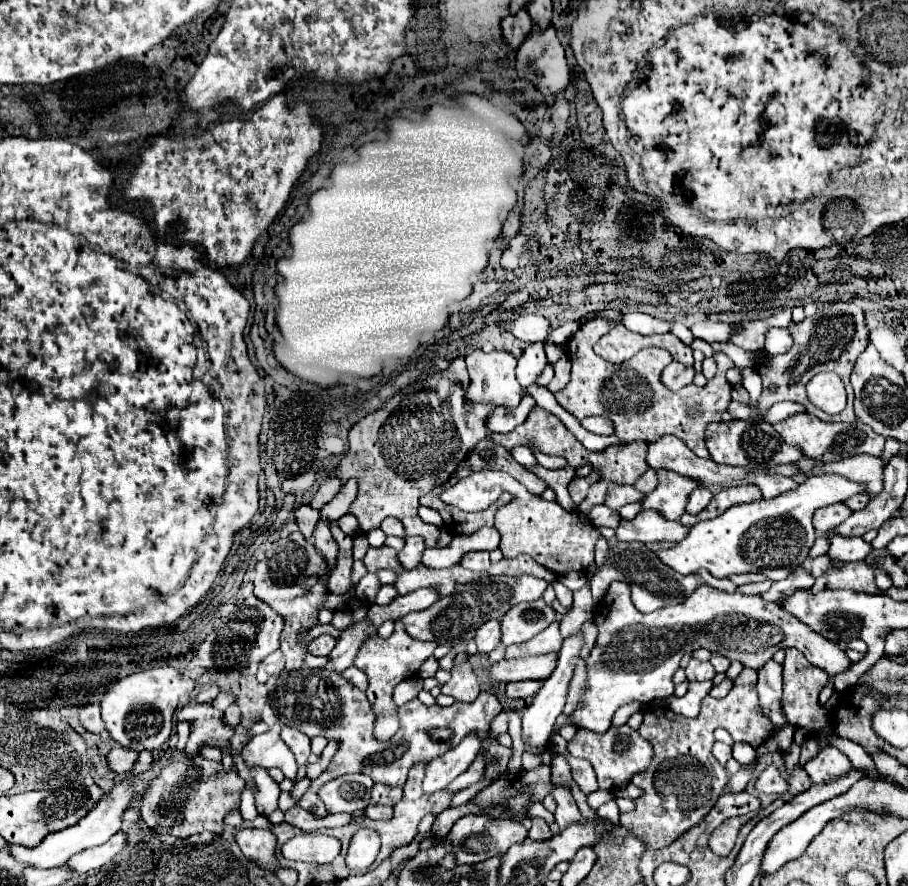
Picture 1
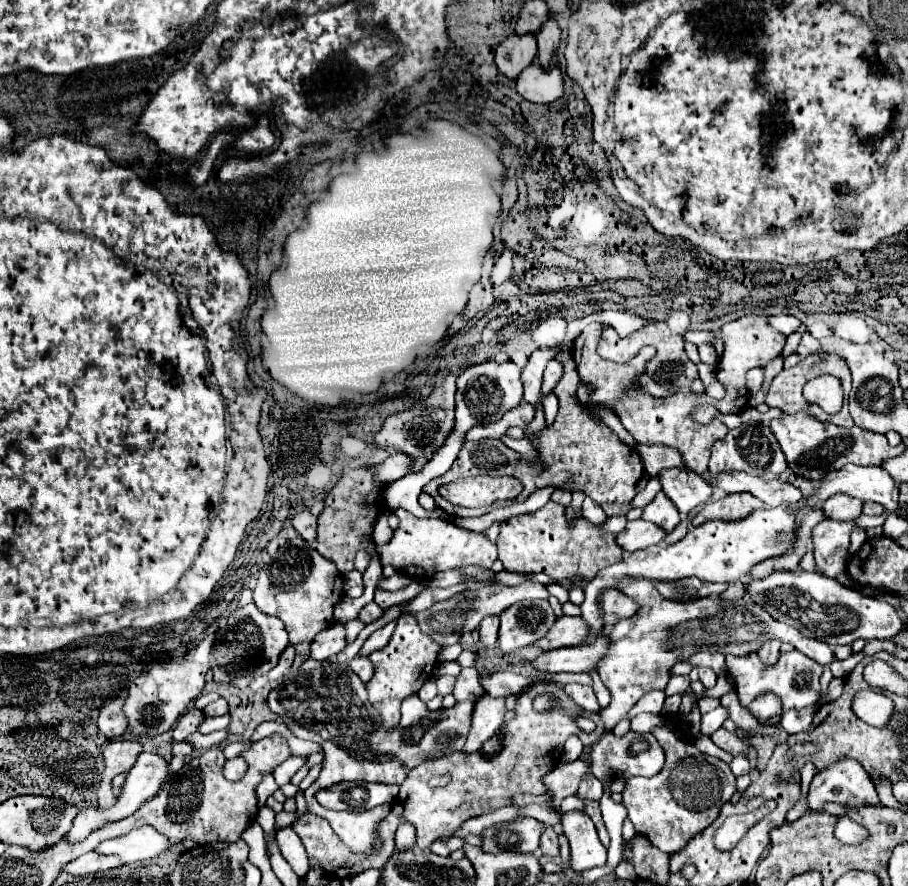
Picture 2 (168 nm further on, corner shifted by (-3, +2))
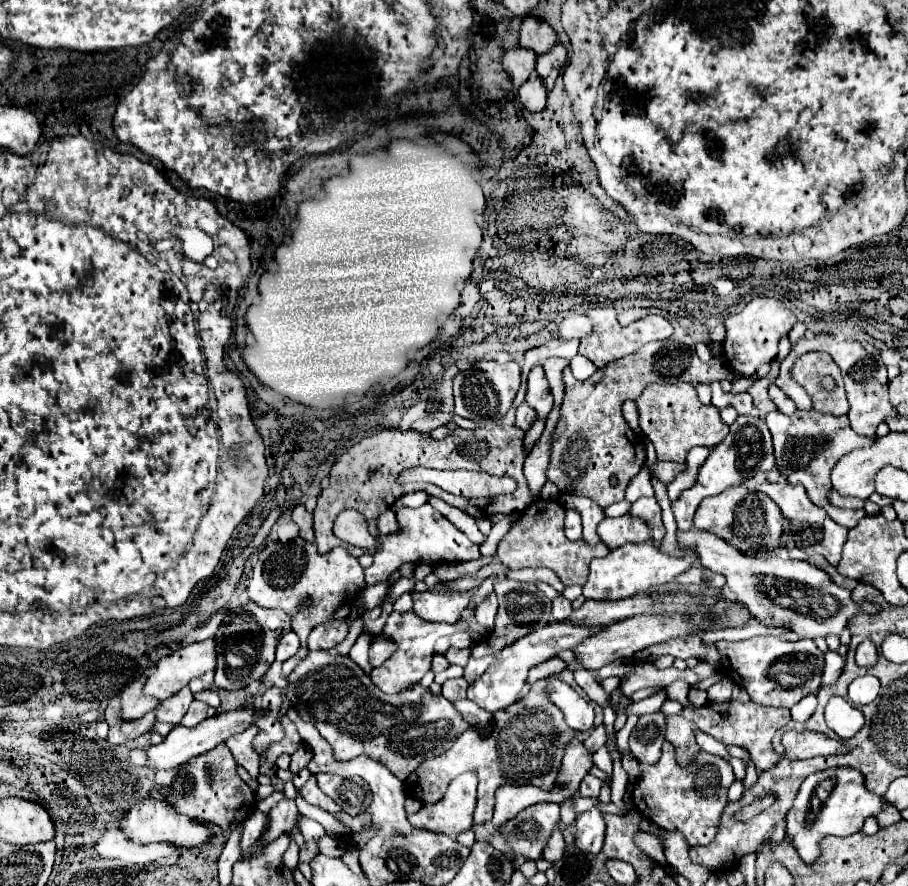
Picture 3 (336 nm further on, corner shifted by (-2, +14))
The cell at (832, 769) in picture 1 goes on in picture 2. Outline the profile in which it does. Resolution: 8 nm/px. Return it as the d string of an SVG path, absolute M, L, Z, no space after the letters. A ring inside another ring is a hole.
M835 761L813 777L807 793L811 811L823 811L825 803L839 803L849 809L879 807L879 797L873 781L857 761Z

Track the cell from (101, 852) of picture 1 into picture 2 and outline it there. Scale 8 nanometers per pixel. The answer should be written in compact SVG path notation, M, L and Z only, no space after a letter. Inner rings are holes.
M143 825L127 835L103 841L95 851L103 855L119 855L125 863L139 863L167 853L173 843L161 835L153 825Z

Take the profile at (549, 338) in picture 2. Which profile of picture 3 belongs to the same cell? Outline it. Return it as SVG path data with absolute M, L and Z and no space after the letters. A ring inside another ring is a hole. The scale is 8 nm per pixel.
M570 313L566 317L560 317L554 321L556 327L558 327L558 335L564 337L564 339L582 339L584 335L590 333L590 321L588 317L582 313Z

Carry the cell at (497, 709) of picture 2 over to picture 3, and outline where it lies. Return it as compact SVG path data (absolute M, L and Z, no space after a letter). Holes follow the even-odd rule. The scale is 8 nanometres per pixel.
M566 621L550 623L546 627L540 627L540 629L532 631L530 635L518 639L514 645L508 645L502 651L496 653L494 663L488 667L488 671L468 687L468 699L474 701L484 711L490 711L490 713L506 709L508 705L512 705L516 701L520 689L524 687L524 681L528 677L530 667L534 667L534 665L538 665L546 659L552 659L560 649L574 649L584 637L594 635L598 631L600 631L600 627L596 627L596 629L576 627L576 625L568 625Z

